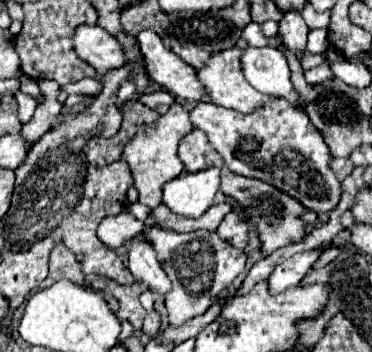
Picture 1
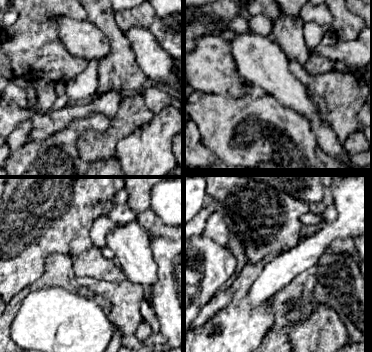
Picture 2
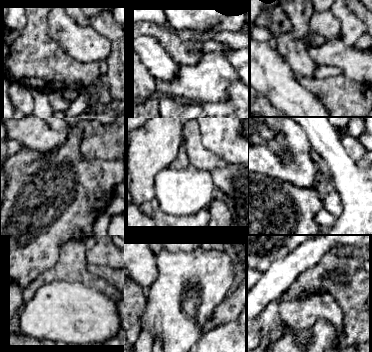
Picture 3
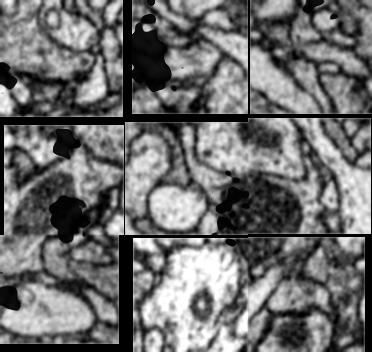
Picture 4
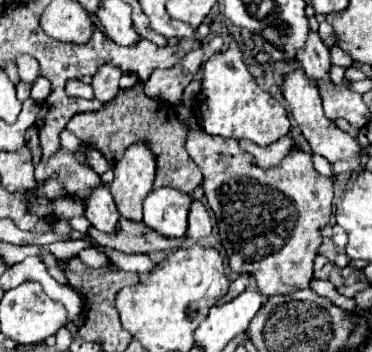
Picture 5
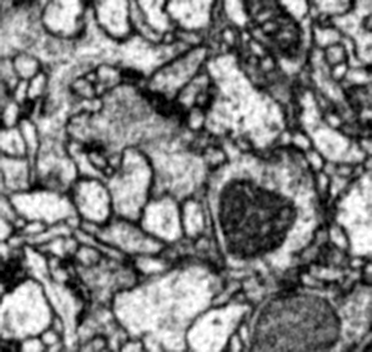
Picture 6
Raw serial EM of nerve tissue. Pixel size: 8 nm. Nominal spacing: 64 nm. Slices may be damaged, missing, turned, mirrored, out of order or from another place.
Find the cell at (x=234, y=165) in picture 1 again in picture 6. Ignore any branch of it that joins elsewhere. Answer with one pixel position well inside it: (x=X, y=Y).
(x=238, y=110)

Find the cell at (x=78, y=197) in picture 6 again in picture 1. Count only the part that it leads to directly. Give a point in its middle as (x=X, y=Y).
(x=142, y=261)

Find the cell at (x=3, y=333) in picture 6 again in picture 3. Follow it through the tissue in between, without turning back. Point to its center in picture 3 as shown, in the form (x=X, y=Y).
(x=69, y=312)

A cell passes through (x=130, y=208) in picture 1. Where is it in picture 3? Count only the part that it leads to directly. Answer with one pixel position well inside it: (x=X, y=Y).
(x=117, y=205)

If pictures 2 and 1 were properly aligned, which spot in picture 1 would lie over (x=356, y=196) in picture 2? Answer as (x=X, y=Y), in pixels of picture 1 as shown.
(x=364, y=195)

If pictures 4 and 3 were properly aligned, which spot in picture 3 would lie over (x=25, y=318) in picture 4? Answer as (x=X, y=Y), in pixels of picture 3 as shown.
(x=40, y=318)

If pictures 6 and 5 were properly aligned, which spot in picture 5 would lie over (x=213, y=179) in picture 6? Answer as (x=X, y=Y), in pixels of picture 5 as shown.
(x=213, y=179)

